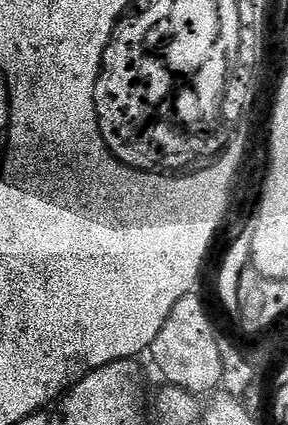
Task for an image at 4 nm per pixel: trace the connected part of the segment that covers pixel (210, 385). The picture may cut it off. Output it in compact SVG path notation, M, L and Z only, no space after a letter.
M192 294L181 298L181 302L173 306L165 326L161 326L161 334L157 334L157 338L151 344L149 356L155 359L160 374L167 379L164 381L170 387L183 388L196 394L211 394L223 383L221 354L217 351L219 339L202 298L198 294Z

